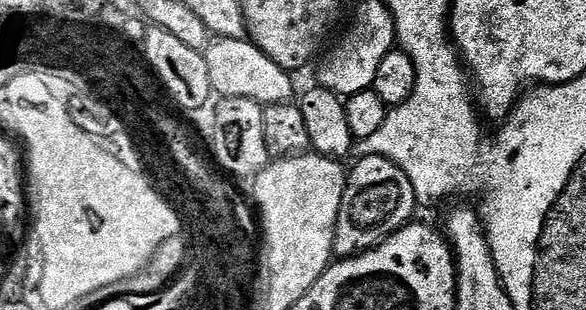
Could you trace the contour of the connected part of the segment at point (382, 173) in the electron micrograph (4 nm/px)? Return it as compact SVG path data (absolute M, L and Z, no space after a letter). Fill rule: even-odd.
M365 155L358 162L355 168L350 168L347 188L341 197L341 209L337 213L333 249L339 259L349 259L376 247L412 222L414 215L411 214L417 210L413 185L409 185L409 177L405 177L393 161L380 155Z

